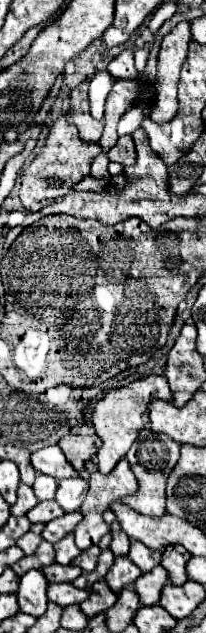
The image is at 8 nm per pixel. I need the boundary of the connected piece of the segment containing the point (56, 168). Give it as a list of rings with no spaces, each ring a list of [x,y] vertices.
[[[59,117],[55,121],[55,125],[49,131],[47,143],[41,149],[41,153],[31,161],[31,165],[27,167],[23,179],[21,179],[21,203],[25,207],[29,207],[33,201],[49,201],[49,199],[57,199],[63,197],[65,191],[71,191],[71,185],[75,185],[73,189],[77,191],[105,191],[109,187],[109,179],[93,179],[87,177],[89,175],[89,167],[91,161],[101,153],[101,147],[97,143],[85,143],[79,139],[77,127],[73,123],[69,123],[65,117]]]

